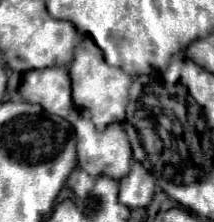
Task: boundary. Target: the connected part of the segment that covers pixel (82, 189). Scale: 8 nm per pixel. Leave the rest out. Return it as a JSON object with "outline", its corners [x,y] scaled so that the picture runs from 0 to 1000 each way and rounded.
{"outline":[[[350,761],[313,806],[313,833],[341,851],[341,869],[360,887],[397,887],[435,851],[435,824],[444,824],[444,806],[416,797],[388,761]]]}

